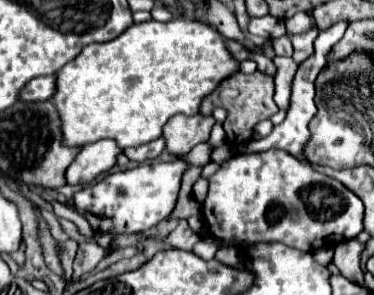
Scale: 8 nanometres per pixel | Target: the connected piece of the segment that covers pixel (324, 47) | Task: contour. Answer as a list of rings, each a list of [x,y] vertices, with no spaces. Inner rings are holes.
[[[340,22],[338,26],[330,26],[330,30],[324,30],[324,32],[320,32],[320,34],[318,34],[318,38],[316,38],[316,42],[314,42],[314,54],[312,54],[310,58],[306,58],[306,60],[298,66],[296,76],[294,76],[294,80],[292,80],[290,108],[288,108],[288,114],[286,114],[284,122],[282,122],[282,124],[278,124],[278,126],[274,126],[274,130],[272,130],[266,138],[246,142],[244,146],[240,146],[240,148],[238,148],[238,152],[262,152],[262,150],[270,150],[270,148],[280,148],[280,150],[286,150],[286,152],[290,152],[292,156],[300,158],[300,160],[306,160],[302,150],[304,150],[306,142],[310,140],[308,124],[310,124],[310,120],[312,120],[312,118],[314,118],[314,114],[316,114],[316,104],[314,104],[314,80],[316,80],[318,72],[326,66],[326,62],[328,62],[328,60],[326,60],[326,56],[330,54],[332,46],[334,46],[334,44],[336,44],[342,36],[344,36],[346,28],[348,28],[348,22]]]

